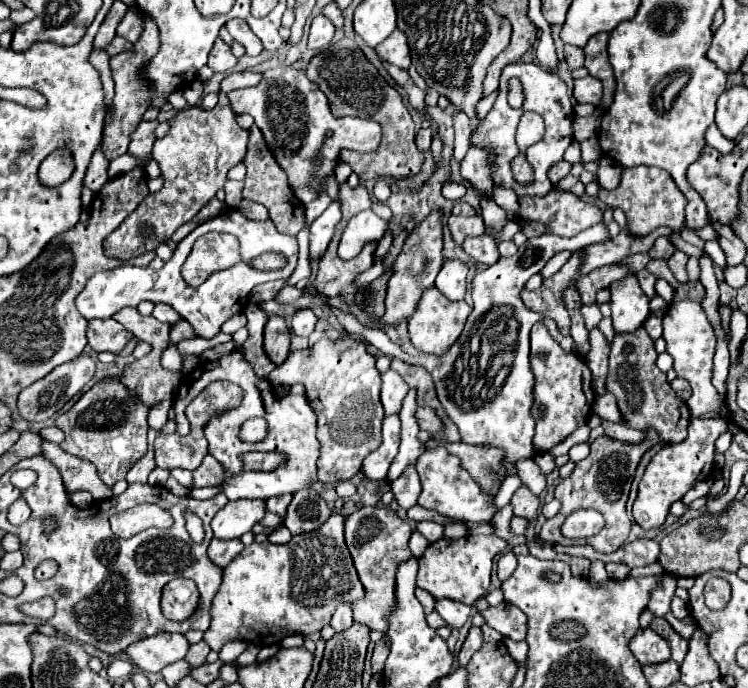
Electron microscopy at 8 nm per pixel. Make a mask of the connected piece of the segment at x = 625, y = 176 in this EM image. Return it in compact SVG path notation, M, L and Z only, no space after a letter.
M649 166L625 168L623 174L621 174L619 188L609 190L609 196L601 196L601 200L607 202L611 208L621 208L623 210L631 236L643 238L659 226L669 226L673 230L685 228L687 198L675 186L669 172L665 172L661 168L649 168Z

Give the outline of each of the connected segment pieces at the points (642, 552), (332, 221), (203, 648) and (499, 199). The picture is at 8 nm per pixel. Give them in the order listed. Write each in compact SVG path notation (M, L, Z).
M635 540L625 546L625 564L629 568L653 564L659 556L659 544L655 540Z
M337 204L329 206L311 226L311 258L313 262L317 262L323 252L327 250L327 244L331 242L331 236L333 236L333 230L335 230L335 224L341 220L341 210Z
M199 642L199 644L191 644L189 646L189 652L185 656L185 662L195 668L195 666L201 666L205 660L207 660L207 654L211 652L211 648L205 644L205 642Z
M495 184L493 186L493 200L503 208L503 210L507 210L507 218L509 220L515 220L517 218L517 208L519 208L519 204L517 204L517 194L511 190L511 188L505 188L505 186L499 186L499 184Z

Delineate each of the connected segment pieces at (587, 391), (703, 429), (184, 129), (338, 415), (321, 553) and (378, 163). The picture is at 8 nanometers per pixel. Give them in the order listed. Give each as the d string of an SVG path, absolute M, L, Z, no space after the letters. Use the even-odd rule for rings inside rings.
M537 322L531 328L531 372L535 376L535 388L533 388L533 408L531 414L537 422L533 446L539 452L547 452L555 444L559 444L563 438L567 438L571 432L575 432L579 426L587 424L587 418L591 416L591 408L595 402L595 392L591 388L591 370L585 366L585 362L577 356L569 356L561 350L561 346L551 338L547 328ZM545 404L547 414L543 418L537 416L537 408Z
M691 418L689 436L679 444L663 446L647 464L645 474L639 482L639 494L633 504L635 522L649 530L659 528L669 512L669 506L681 500L689 488L693 488L699 480L705 480L713 470L713 454L715 454L715 440L721 432L727 430L727 420L723 418Z
M251 70L233 72L223 80L223 90L219 90L219 102L213 110L189 106L167 120L169 132L165 134L165 138L155 140L153 146L153 158L161 168L165 184L159 192L149 194L137 206L137 210L129 214L121 222L121 226L107 236L103 246L109 258L131 260L141 252L155 250L157 244L167 242L181 224L189 222L211 198L215 198L215 194L227 182L227 172L243 160L249 142L249 132L239 128L239 124L235 122L235 114L231 110L227 94L237 88L259 84L261 76L263 74Z
M321 338L307 350L291 352L267 380L277 388L281 384L303 384L309 404L317 414L317 438L321 442L319 480L337 484L353 478L367 452L379 446L383 406L379 400L381 374L375 368L375 358L363 344L353 340Z
M337 512L331 514L321 528L293 536L289 544L279 546L271 542L253 542L245 546L243 552L223 568L223 582L211 608L211 628L205 632L203 640L213 650L221 650L221 646L231 640L247 640L257 646L279 644L285 636L291 634L319 632L325 624L329 624L335 608L341 602L355 602L363 596L365 588L355 572L353 560L343 540L343 516Z
M343 38L325 52L311 58L305 74L327 94L331 112L335 116L369 118L381 124L383 138L375 152L369 154L343 152L341 156L341 160L347 162L361 180L381 180L381 178L407 180L421 172L425 156L415 146L415 124L411 120L411 114L405 108L399 92L381 78L377 68L365 58L365 54L355 44L355 40Z

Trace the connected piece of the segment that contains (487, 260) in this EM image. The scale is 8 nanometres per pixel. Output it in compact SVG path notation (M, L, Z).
M481 234L481 236L467 236L461 244L461 248L477 262L481 264L495 264L495 260L499 258L497 246L493 242L493 238L489 234Z

